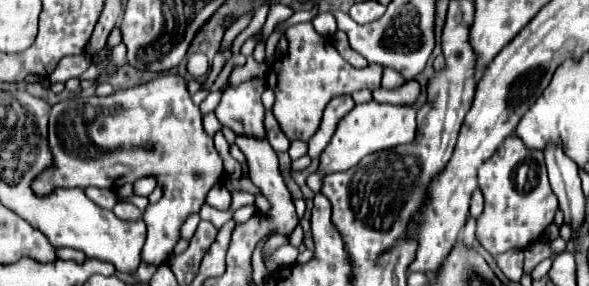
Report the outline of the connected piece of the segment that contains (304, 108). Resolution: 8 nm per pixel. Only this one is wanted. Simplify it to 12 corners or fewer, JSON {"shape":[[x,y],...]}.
{"shape":[[311,22],[287,30],[273,114],[309,140],[335,96],[379,88]]}

